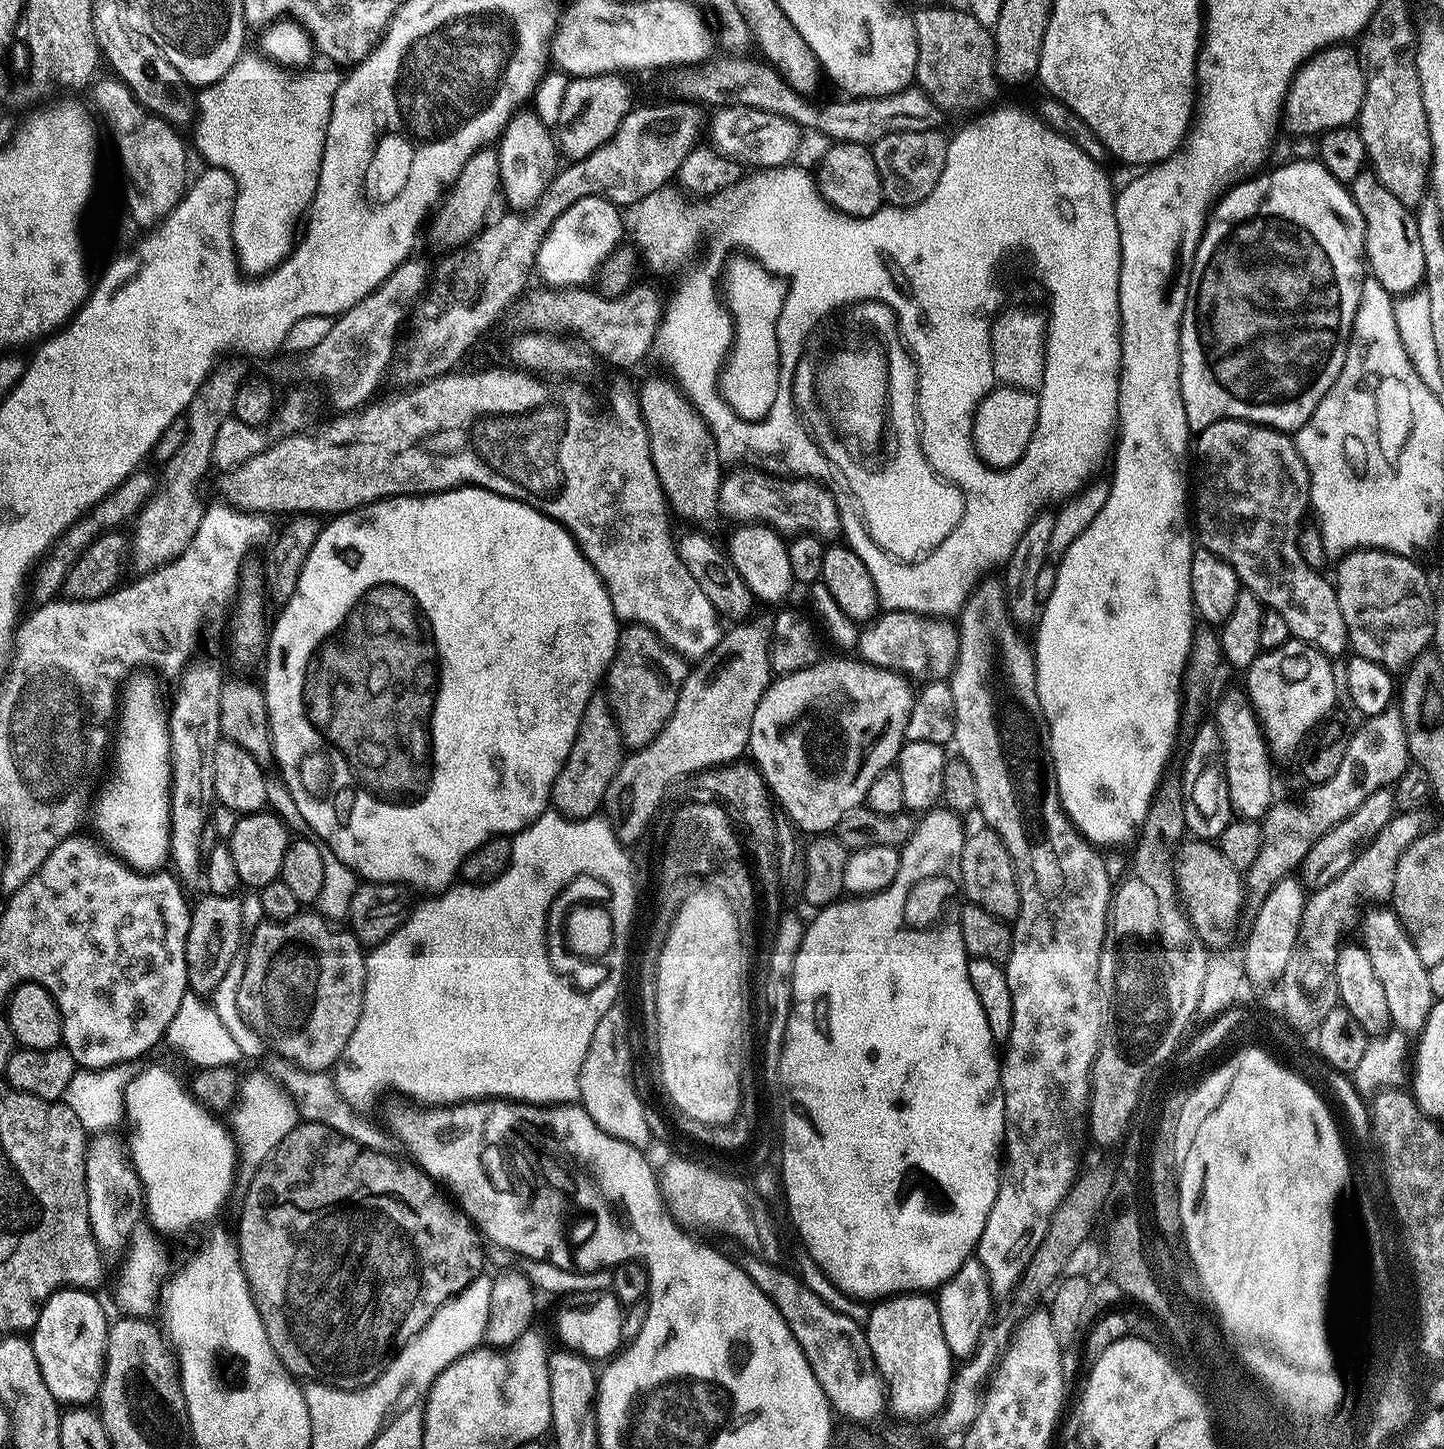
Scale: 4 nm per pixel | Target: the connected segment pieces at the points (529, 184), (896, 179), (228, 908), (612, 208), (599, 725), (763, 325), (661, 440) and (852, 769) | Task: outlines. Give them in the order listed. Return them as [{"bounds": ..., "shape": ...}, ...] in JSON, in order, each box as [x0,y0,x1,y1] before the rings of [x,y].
[{"bounds":[496,110,558,206],"shape":[[[517,110],[508,119],[508,124],[500,133],[496,163],[498,176],[502,181],[502,196],[512,206],[531,206],[538,202],[546,186],[550,186],[554,175],[552,155],[557,155],[558,141],[553,129],[538,118],[534,110]]]},{"bounds":[871,130,948,208],"shape":[[[922,130],[921,132],[895,132],[886,134],[877,144],[871,145],[874,166],[878,166],[878,174],[882,182],[885,201],[898,208],[912,208],[922,202],[934,190],[938,178],[942,178],[942,170],[946,166],[948,140],[940,130]]]},{"bounds":[186,894,246,998],"shape":[[[204,894],[197,904],[195,901],[191,914],[190,930],[186,934],[188,986],[196,995],[208,998],[211,997],[211,992],[227,978],[236,955],[238,955],[237,960],[241,955],[242,945],[246,940],[244,902],[236,894],[231,896]]]},{"bounds":[558,196,626,290],"shape":[[[600,196],[582,198],[567,212],[563,212],[558,221],[560,232],[560,284],[561,289],[572,290],[601,271],[611,253],[621,246],[621,239],[616,239],[626,232],[626,224],[616,220],[617,205],[609,204]]]},{"bounds":[551,695,626,820],"shape":[[[607,695],[592,696],[590,702],[586,702],[574,746],[570,746],[566,762],[552,787],[551,807],[570,820],[587,820],[589,816],[597,815],[604,803],[606,790],[614,774],[618,774],[625,755],[626,745]]]},{"bounds":[724,258,786,420],"shape":[[[748,258],[743,259],[736,261],[733,265],[731,263],[726,270],[726,277],[728,276],[726,291],[728,298],[734,298],[728,302],[734,302],[734,307],[730,311],[734,321],[734,343],[738,346],[738,350],[732,350],[730,353],[734,362],[728,362],[730,370],[726,370],[724,390],[726,390],[726,398],[730,398],[728,404],[739,416],[747,420],[761,420],[765,414],[772,410],[776,387],[779,386],[778,320],[782,314],[786,288],[761,264]]]},{"bounds":[638,376,721,520],"shape":[[[652,376],[638,388],[640,416],[648,431],[650,458],[671,509],[688,520],[708,520],[718,512],[721,461],[707,422],[675,379]]]},{"bounds":[748,658,914,833],"shape":[[[821,658],[809,668],[781,675],[768,685],[758,710],[754,710],[754,722],[750,722],[748,752],[764,775],[775,803],[784,808],[801,833],[831,833],[846,810],[854,810],[867,801],[870,782],[882,770],[895,765],[896,755],[906,743],[904,731],[914,699],[914,690],[907,684],[905,677],[856,658]]]}]

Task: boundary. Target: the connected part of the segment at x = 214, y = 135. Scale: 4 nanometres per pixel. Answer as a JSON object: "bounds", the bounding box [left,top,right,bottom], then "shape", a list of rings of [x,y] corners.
{"bounds":[194,55,342,274],"shape":[[[241,55],[240,60],[234,62],[234,66],[219,82],[199,89],[196,96],[198,115],[194,129],[196,128],[196,148],[205,160],[203,163],[226,170],[236,183],[236,201],[233,204],[231,201],[230,204],[235,259],[240,261],[245,273],[263,274],[271,272],[288,257],[297,235],[296,223],[299,220],[301,223],[312,199],[317,195],[326,126],[330,122],[330,110],[342,76],[336,72],[310,72],[306,76],[287,74],[261,55],[248,55]]]}

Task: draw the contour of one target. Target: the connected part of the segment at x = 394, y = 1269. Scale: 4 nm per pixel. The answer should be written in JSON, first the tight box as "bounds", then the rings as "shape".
{"bounds":[234,1121,485,1392],"shape":[[[314,1121],[300,1122],[288,1129],[288,1133],[278,1140],[276,1148],[263,1164],[251,1173],[252,1181],[248,1184],[248,1193],[240,1208],[240,1229],[234,1232],[234,1239],[240,1249],[240,1264],[244,1268],[248,1285],[252,1287],[256,1309],[266,1326],[266,1338],[270,1338],[270,1346],[274,1346],[274,1354],[278,1354],[284,1369],[297,1381],[327,1384],[329,1388],[346,1392],[370,1386],[384,1373],[394,1352],[392,1343],[399,1338],[400,1331],[411,1324],[421,1323],[420,1307],[427,1302],[428,1296],[440,1292],[441,1301],[459,1296],[462,1289],[470,1286],[470,1282],[474,1282],[485,1271],[484,1240],[476,1225],[443,1191],[438,1190],[436,1181],[431,1180],[425,1172],[411,1163],[399,1164],[384,1155],[383,1151],[364,1148],[330,1126]]]}

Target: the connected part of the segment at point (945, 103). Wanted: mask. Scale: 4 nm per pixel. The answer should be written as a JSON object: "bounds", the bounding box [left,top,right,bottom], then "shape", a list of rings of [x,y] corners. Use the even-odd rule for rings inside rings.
{"bounds":[913,6,1000,112],"shape":[[[928,6],[913,13],[918,42],[915,83],[941,111],[977,112],[996,101],[1000,79],[996,74],[995,37],[966,8]]]}

